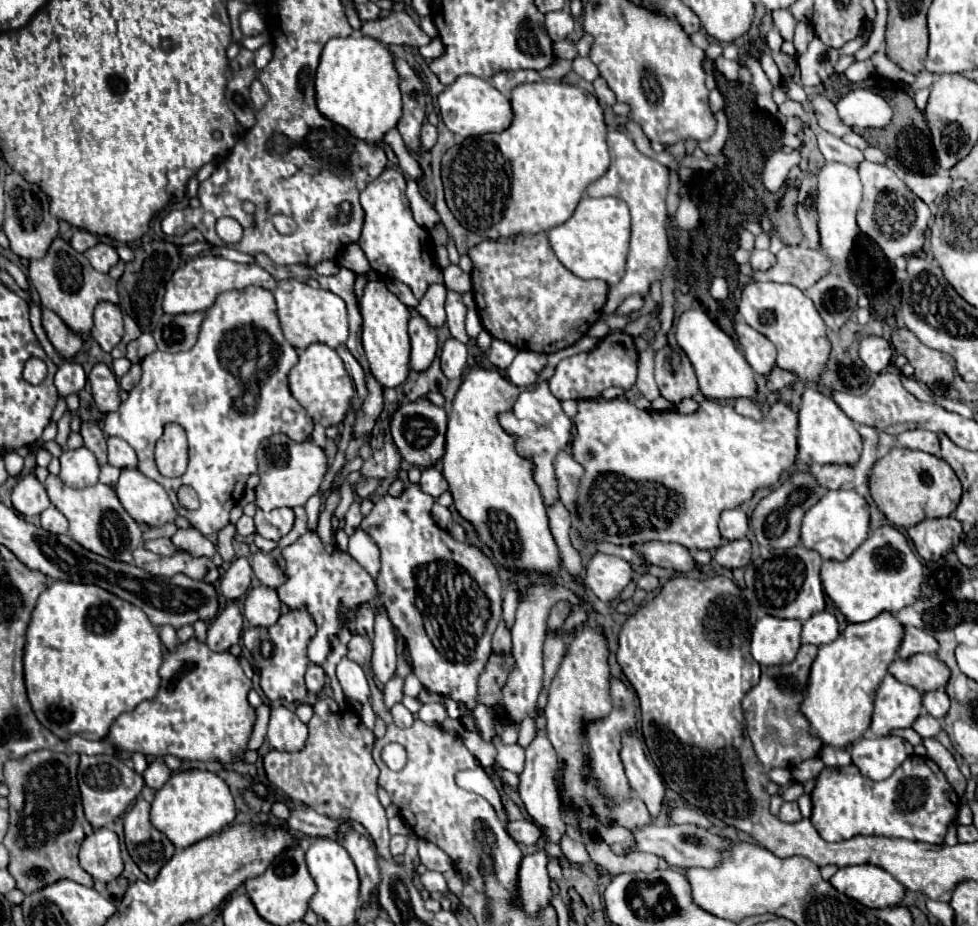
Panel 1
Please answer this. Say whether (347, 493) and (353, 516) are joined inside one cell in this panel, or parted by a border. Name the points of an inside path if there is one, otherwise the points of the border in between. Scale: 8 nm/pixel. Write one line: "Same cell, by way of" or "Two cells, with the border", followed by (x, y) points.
Two cells, with the border (345, 518), (345, 515), (347, 514), (347, 511), (349, 510), (351, 503), (353, 503), (353, 501), (357, 499)

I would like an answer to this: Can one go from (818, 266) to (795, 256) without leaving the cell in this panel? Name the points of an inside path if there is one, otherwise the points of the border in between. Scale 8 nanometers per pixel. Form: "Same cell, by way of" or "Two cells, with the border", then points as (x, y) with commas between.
Same cell, by way of (808, 262)

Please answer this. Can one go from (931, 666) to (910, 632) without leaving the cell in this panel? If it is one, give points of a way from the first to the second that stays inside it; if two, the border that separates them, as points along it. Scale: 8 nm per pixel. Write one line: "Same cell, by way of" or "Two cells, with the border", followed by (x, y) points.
Two cells, with the border (898, 656), (902, 660), (907, 660), (909, 659), (909, 657), (915, 656), (919, 653), (929, 653), (929, 655), (936, 655)

